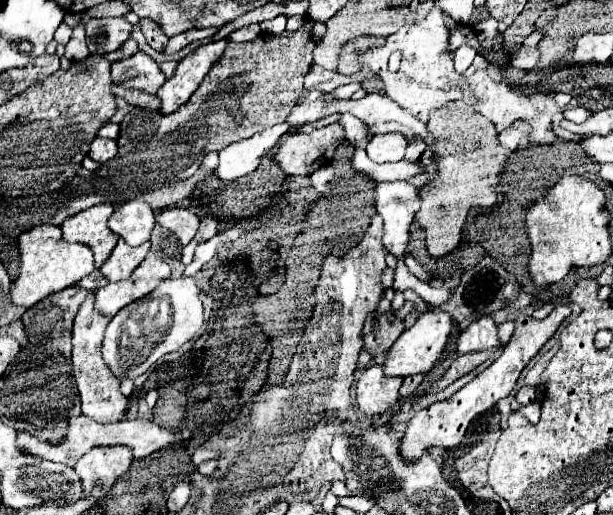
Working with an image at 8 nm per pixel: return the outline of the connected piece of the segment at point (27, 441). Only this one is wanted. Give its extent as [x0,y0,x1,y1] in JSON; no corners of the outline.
[21,414,173,466]

